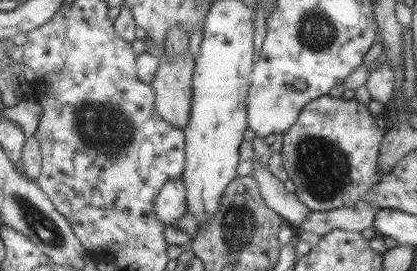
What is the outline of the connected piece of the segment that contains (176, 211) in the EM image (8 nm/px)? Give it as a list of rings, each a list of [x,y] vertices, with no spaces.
[[[181,177],[175,178],[175,180],[167,181],[159,189],[154,202],[154,218],[165,228],[184,216],[186,208],[183,182],[181,182]]]

